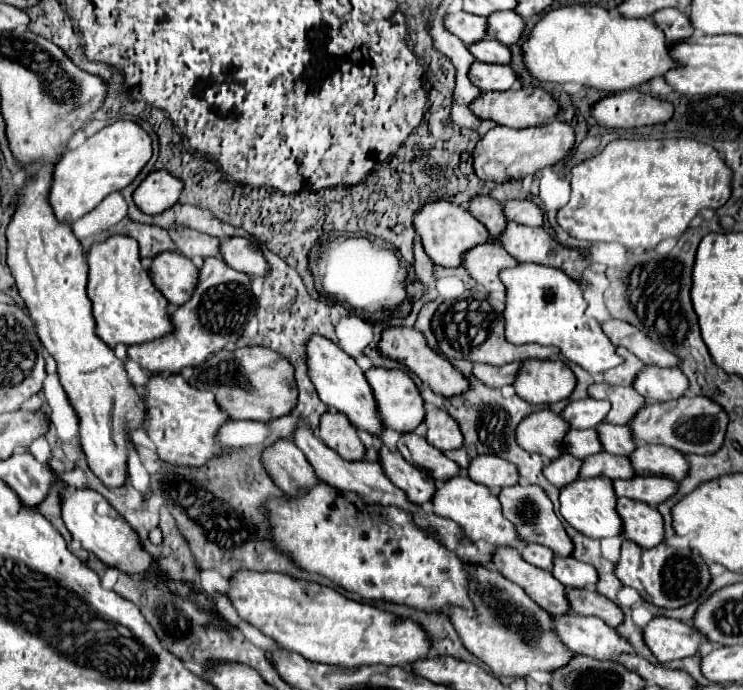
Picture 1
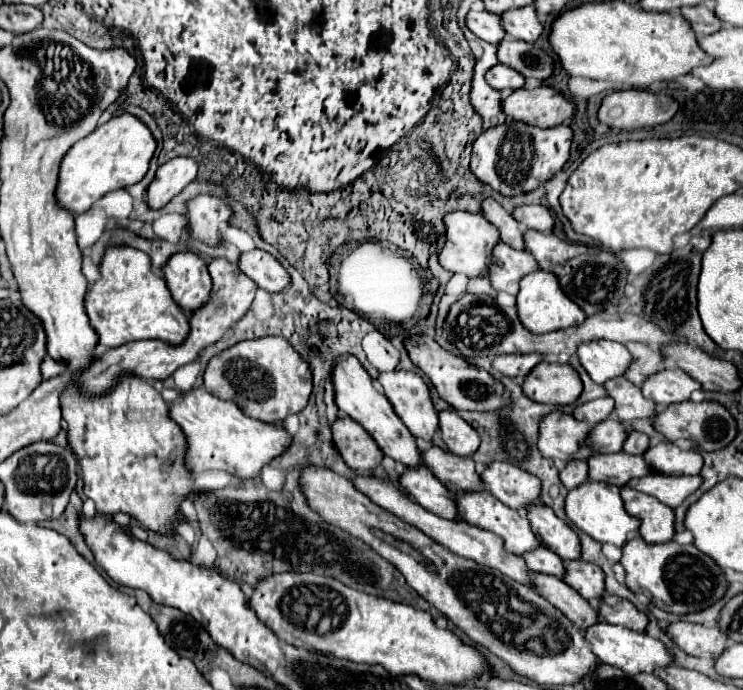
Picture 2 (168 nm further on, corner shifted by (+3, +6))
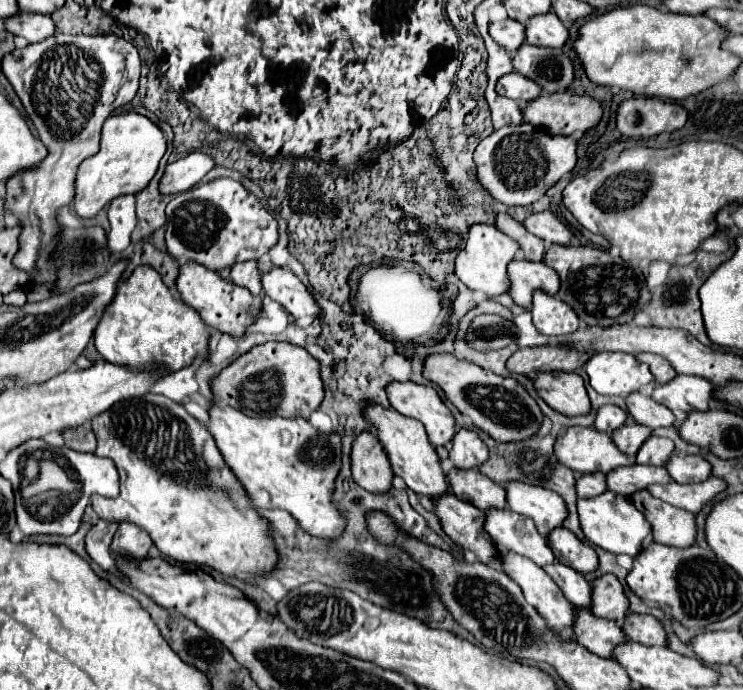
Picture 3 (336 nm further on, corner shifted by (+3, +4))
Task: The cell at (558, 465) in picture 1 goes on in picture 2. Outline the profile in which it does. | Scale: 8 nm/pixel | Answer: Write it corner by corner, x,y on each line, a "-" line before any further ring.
580,460
570,462
568,468
564,468
564,470
560,472
560,480
562,480
562,484
564,484
568,490
584,484
584,482
588,480
588,464
586,464
586,462
580,462

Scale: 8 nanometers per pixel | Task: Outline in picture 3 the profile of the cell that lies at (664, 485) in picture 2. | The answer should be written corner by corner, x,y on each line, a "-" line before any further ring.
708,478
704,482
698,484
678,484
678,482
670,482
670,484
652,484
648,490
652,496
688,510
688,512
698,512
706,502
712,502
714,496
718,492
722,492
726,488
726,482
720,478

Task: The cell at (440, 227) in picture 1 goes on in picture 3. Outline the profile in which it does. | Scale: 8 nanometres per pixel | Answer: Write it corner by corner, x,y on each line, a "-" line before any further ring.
472,224
468,230
468,240
464,250
456,256
456,270
454,274
470,288
480,290
486,296
498,296
502,292
508,292
510,280
506,274
506,266
510,260
516,258
518,244
514,244
512,238
502,234
492,224

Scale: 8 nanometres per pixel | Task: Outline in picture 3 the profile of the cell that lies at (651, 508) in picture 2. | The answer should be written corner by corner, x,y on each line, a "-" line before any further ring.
646,490
636,492
632,498
640,498
642,512
652,526
654,542
664,544
664,546
678,546
678,548
688,548
694,544
696,526
694,526
692,512
678,510
678,508
654,498

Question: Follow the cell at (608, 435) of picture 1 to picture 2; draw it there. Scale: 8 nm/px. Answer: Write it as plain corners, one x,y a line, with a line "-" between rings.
630,430
630,438
626,438
626,446
624,446
624,452
628,454
644,454
650,446
650,438
642,432
636,432
636,430

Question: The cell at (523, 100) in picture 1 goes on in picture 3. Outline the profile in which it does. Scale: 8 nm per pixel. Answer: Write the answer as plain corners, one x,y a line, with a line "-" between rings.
554,92
550,96
540,94
538,100
530,100
522,108
522,120
526,124
562,136
586,132
598,124
600,116
602,108
594,98
568,92

